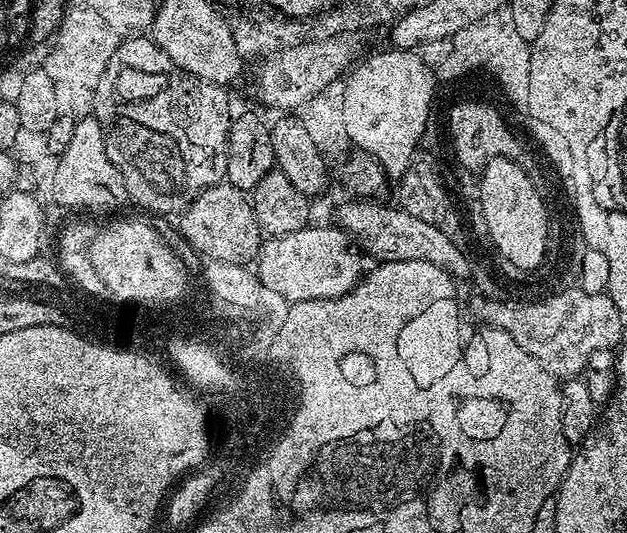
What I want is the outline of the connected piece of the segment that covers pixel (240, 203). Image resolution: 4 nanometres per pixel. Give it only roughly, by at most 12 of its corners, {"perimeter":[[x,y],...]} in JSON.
{"perimeter":[[197,193],[179,233],[204,259],[247,266],[262,230],[249,194]]}

